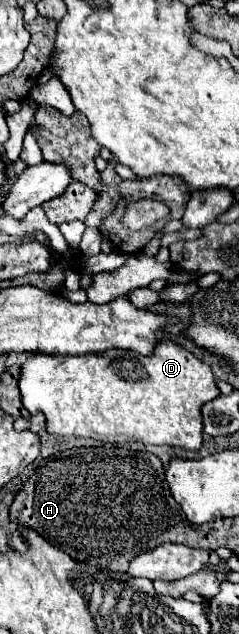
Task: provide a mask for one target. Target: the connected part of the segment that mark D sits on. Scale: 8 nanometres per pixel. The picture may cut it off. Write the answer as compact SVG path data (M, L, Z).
M160 340L150 356L128 350L110 350L104 354L60 356L60 354L30 354L20 366L22 404L30 414L42 410L46 414L46 430L58 436L84 438L114 438L118 442L168 444L186 450L202 448L202 416L200 408L218 398L220 390L208 364L172 340Z

